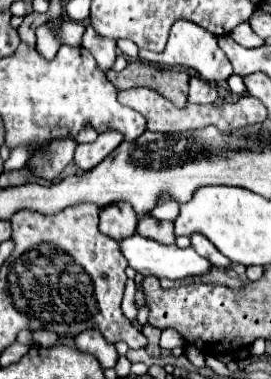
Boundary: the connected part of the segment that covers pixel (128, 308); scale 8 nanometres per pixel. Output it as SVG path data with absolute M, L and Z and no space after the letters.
M127 281L127 289L125 289L125 297L123 297L123 313L131 321L135 321L135 317L139 313L135 295L137 295L137 287L131 287L131 281Z

